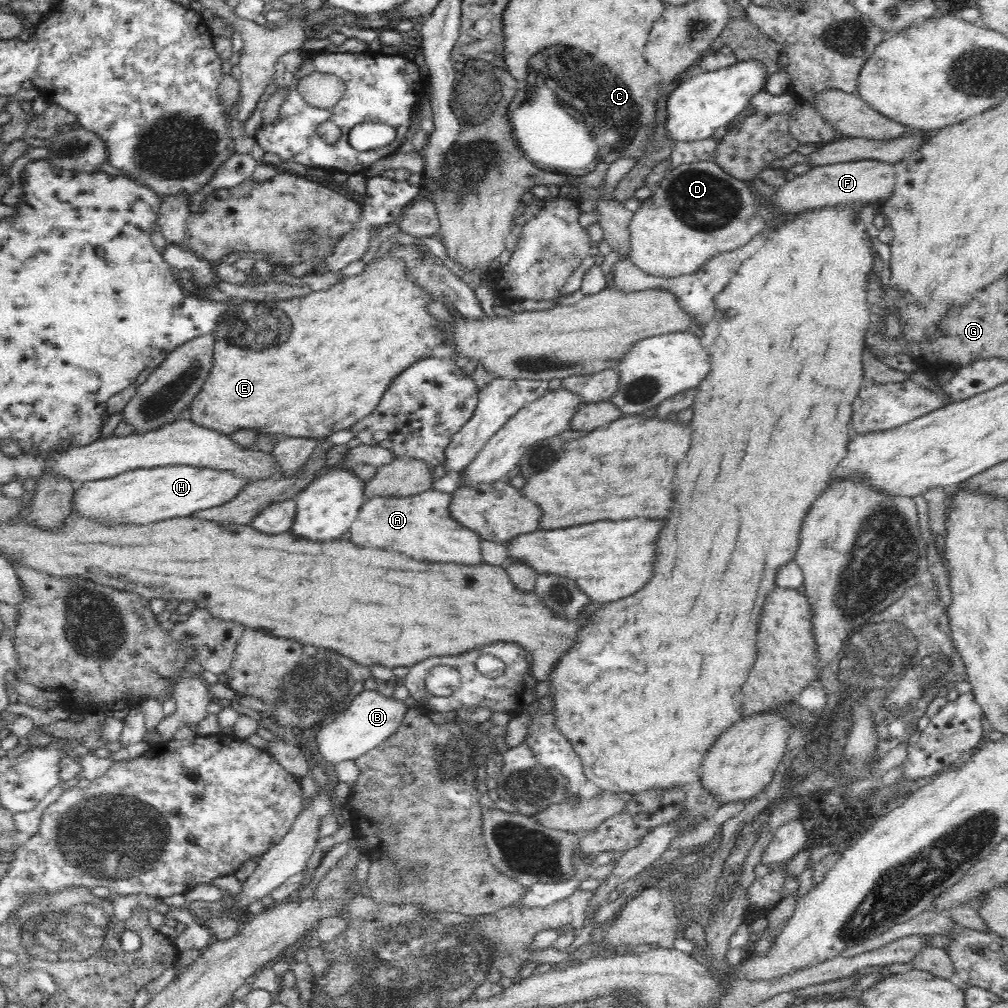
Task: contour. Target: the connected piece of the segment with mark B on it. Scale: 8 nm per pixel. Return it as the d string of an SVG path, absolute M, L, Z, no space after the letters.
M378 691L359 692L343 713L320 725L315 736L320 758L325 762L338 764L344 760L355 760L381 745L398 730L403 716L410 710L404 701L393 697L384 697Z

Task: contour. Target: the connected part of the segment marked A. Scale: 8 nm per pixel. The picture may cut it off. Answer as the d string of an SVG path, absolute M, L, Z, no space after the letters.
M431 488L412 496L372 496L360 508L350 526L352 542L362 548L384 548L402 552L414 560L480 564L480 536L450 514L452 493Z

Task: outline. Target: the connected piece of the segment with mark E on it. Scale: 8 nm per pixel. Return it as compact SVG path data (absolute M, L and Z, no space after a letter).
M385 254L382 258L374 259L368 263L362 273L340 279L329 289L312 292L309 296L280 298L278 293L256 292L256 300L243 300L242 304L232 306L230 314L218 322L214 335L214 368L210 376L206 378L202 390L196 394L189 405L187 417L202 428L210 428L226 435L234 435L236 432L254 429L261 435L274 435L285 437L314 438L318 441L330 436L332 433L352 428L362 417L368 416L382 398L392 379L400 372L404 372L408 366L412 366L418 360L430 358L432 350L444 342L445 334L438 329L440 322L428 314L428 306L432 303L428 291L424 291L417 282L413 282L407 273L407 268L401 258Z

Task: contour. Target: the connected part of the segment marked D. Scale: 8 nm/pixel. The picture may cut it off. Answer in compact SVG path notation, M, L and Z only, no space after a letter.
M714 160L679 164L666 170L660 184L633 213L629 224L629 258L646 274L666 278L696 272L711 256L740 248L755 234L762 233L769 219L751 183L730 176Z

